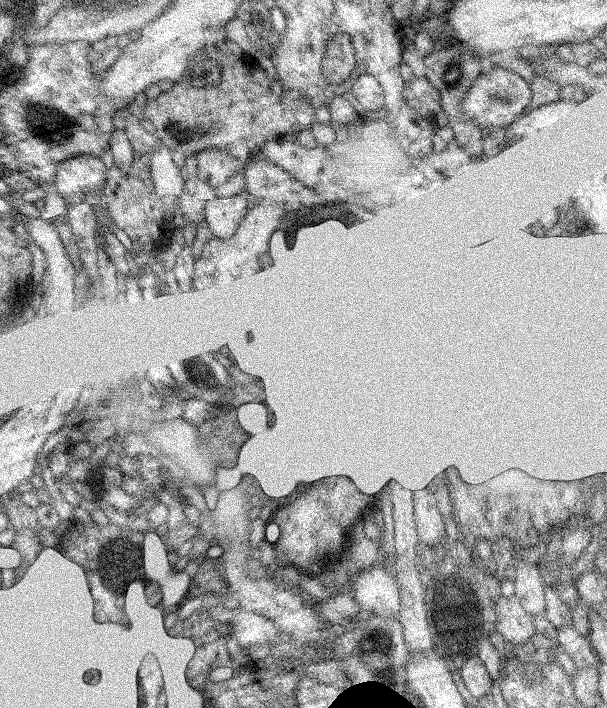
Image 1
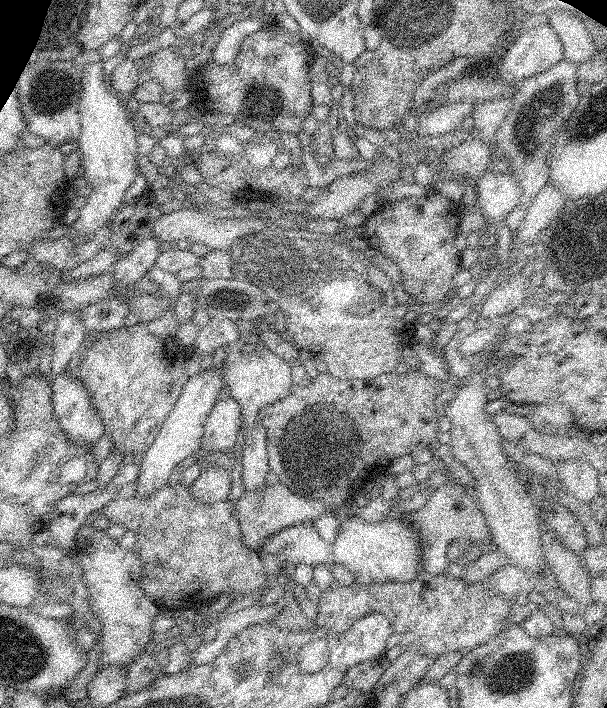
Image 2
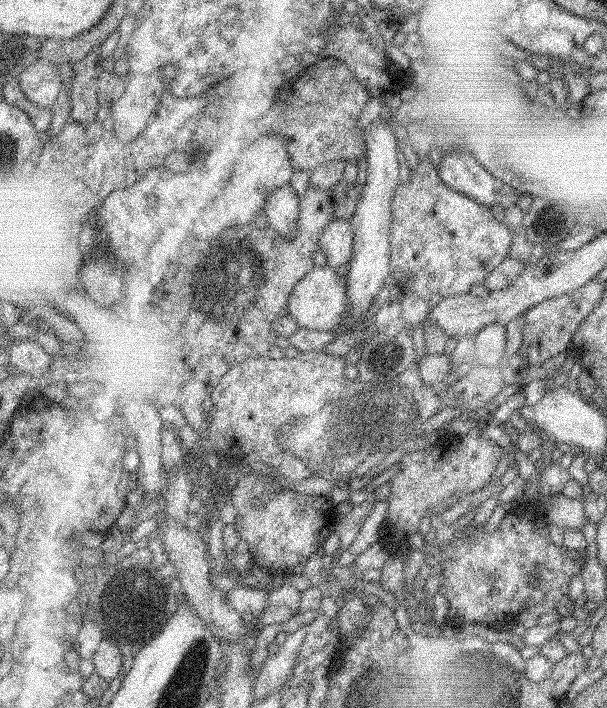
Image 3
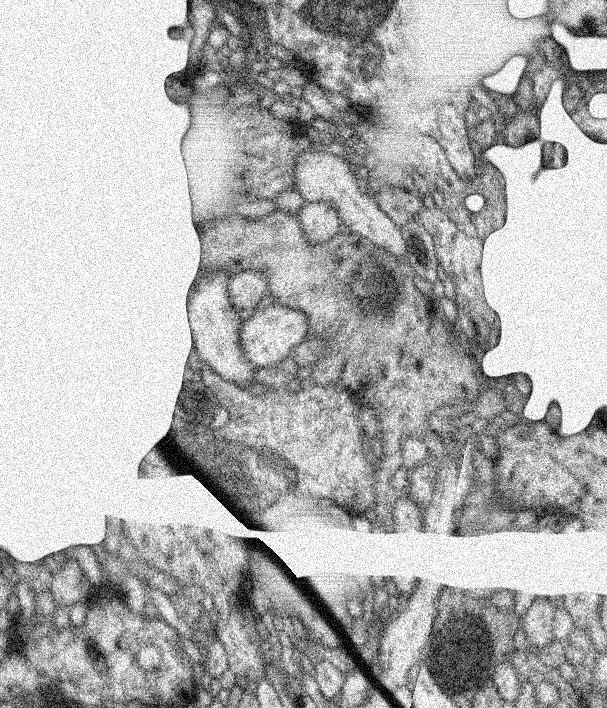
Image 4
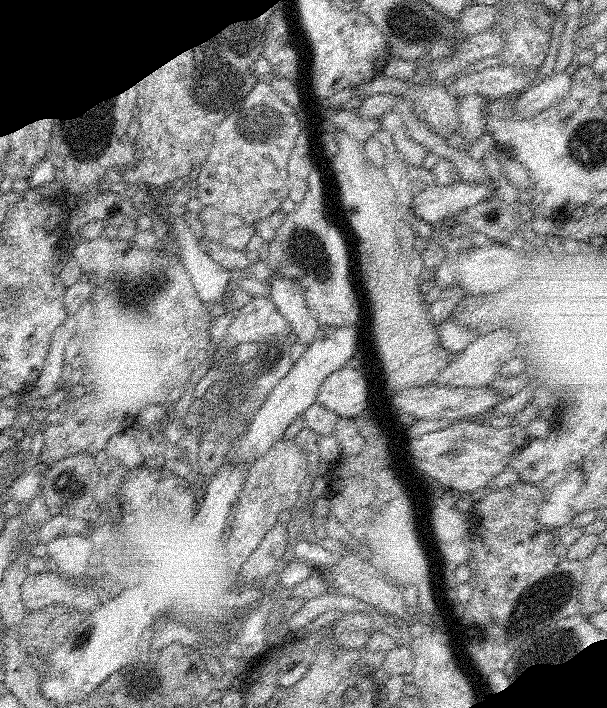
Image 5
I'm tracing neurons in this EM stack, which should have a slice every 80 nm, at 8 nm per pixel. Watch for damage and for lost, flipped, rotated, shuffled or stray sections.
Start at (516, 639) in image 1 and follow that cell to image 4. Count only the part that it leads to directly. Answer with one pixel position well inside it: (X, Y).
(536, 620)

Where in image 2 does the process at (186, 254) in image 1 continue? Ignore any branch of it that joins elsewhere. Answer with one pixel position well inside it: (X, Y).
(215, 332)

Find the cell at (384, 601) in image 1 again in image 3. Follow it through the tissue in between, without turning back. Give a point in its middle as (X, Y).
(247, 600)

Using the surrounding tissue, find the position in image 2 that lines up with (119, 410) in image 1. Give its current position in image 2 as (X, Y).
(161, 223)

